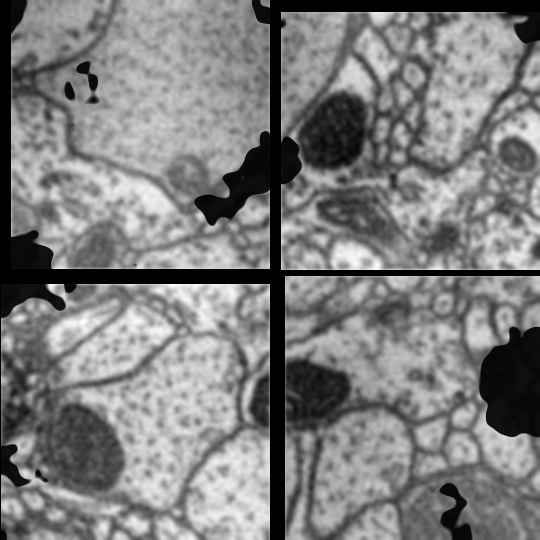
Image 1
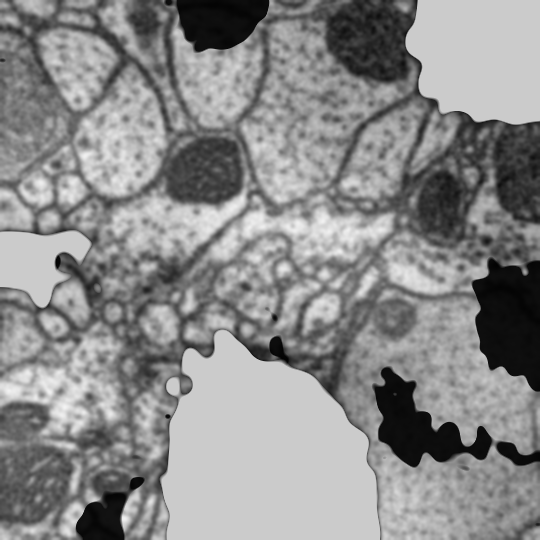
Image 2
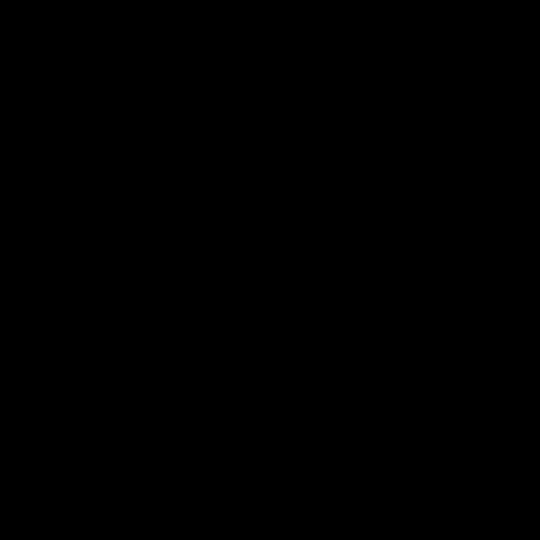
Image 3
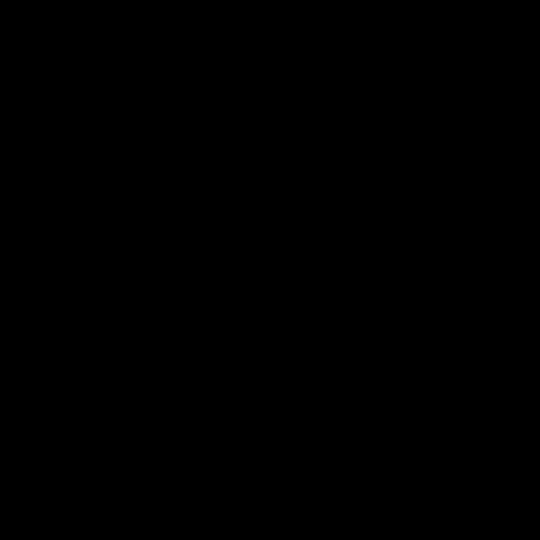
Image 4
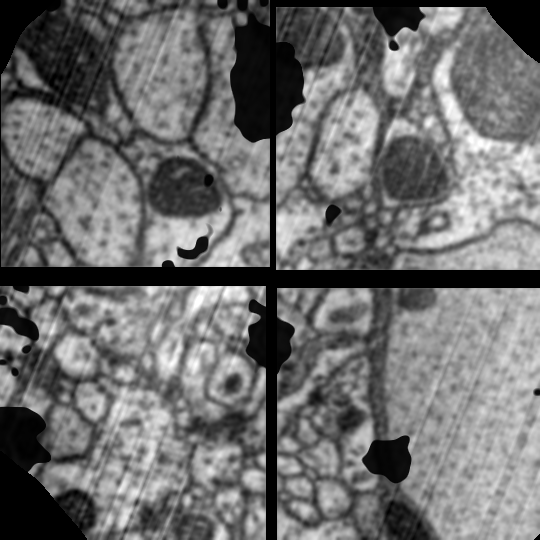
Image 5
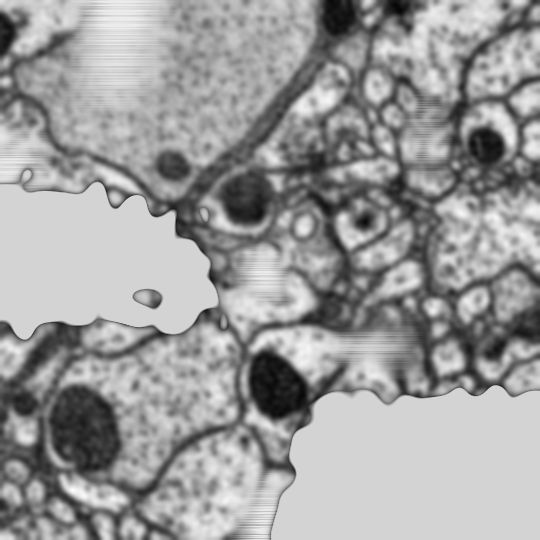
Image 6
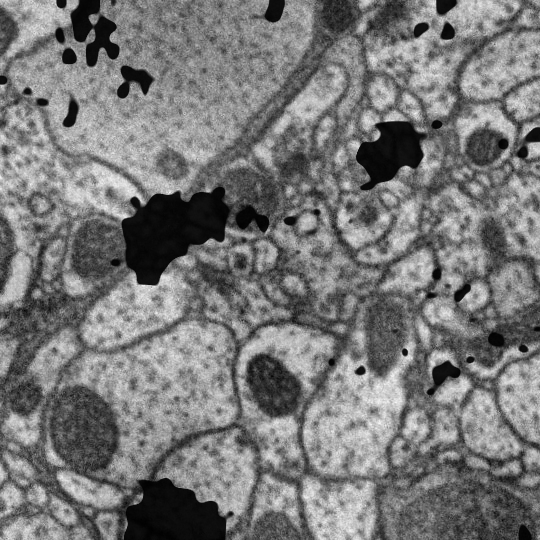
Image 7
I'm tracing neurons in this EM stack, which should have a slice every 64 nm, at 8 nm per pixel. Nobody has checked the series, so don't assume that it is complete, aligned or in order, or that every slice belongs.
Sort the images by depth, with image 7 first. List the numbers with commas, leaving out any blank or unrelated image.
7, 6, 5, 2, 1

